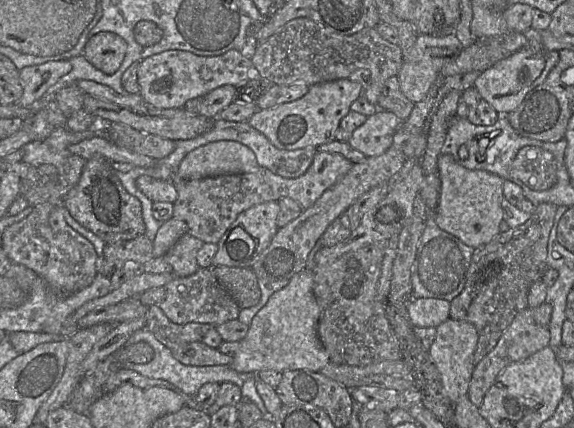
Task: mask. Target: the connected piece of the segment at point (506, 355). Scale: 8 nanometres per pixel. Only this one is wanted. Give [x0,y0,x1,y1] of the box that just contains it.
[468,308,550,407]

